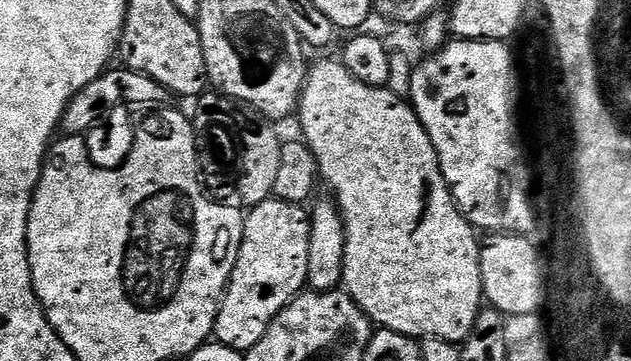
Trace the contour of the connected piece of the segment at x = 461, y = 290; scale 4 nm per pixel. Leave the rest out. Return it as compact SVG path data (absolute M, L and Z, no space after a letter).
M339 60L336 61L320 61L317 65L313 64L308 70L308 77L304 81L304 89L300 93L300 103L298 106L298 118L300 117L300 129L302 134L302 140L304 144L310 147L310 151L314 155L316 160L316 167L318 170L318 177L321 182L328 181L328 185L333 189L334 200L336 202L336 208L340 211L340 217L344 221L344 235L346 237L346 251L344 252L344 279L342 282L343 288L346 290L349 297L354 299L354 303L359 309L368 316L369 321L373 326L381 329L389 329L390 331L398 331L402 335L411 337L413 339L423 339L425 337L437 337L438 339L446 339L447 341L455 341L457 343L463 343L464 340L472 334L472 328L478 315L480 314L482 306L485 304L484 300L484 288L482 287L482 271L480 270L480 250L482 248L481 242L476 242L478 237L477 230L472 228L472 224L469 223L463 215L460 214L460 209L456 205L455 199L452 197L452 192L448 189L446 179L442 175L442 167L438 163L438 155L436 154L436 148L434 143L430 143L430 135L426 135L426 131L422 127L422 123L418 119L416 112L412 110L411 104L403 96L400 97L396 93L391 93L391 88L385 87L379 89L378 87L370 87L366 83L362 83L358 79L354 79L354 75L350 75L350 71L346 71L346 67Z

